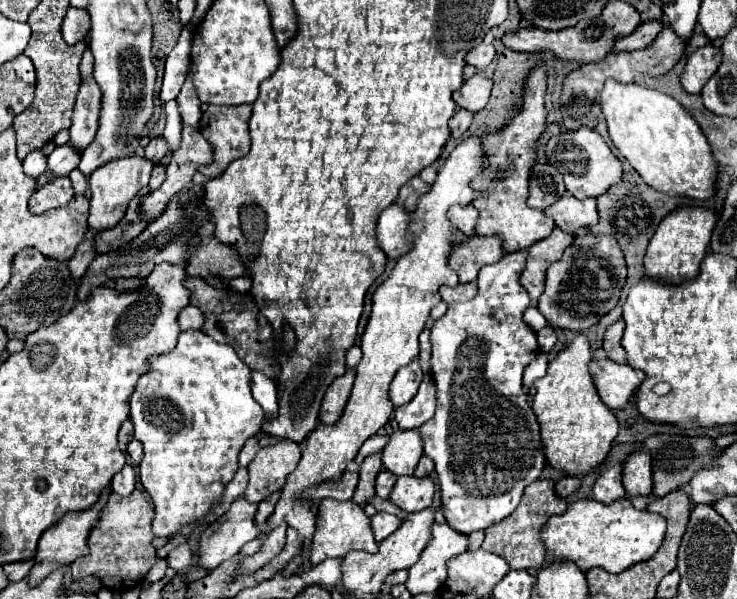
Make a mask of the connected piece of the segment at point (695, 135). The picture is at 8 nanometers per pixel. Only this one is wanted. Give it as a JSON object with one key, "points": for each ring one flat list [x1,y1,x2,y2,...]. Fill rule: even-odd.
{"points":[[609,79,605,83,605,89,601,93,601,107,603,115,609,127,609,135,613,145,619,149,619,153,631,163,631,167,643,177,647,185,653,189,667,193,671,197,689,197,689,199,711,199,715,195,715,181,717,181,717,161,713,159,711,147,699,127,699,123,669,95,663,95,659,91,651,91,645,85,631,83,621,85]]}

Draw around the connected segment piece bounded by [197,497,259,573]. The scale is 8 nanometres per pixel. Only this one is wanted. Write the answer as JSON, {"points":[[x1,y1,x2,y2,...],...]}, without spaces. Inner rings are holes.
{"points":[[243,497,233,501,229,511,201,533,197,565,211,573,225,559,237,555,247,541,253,541,259,535,259,527,253,521,255,511,257,505,247,503]]}

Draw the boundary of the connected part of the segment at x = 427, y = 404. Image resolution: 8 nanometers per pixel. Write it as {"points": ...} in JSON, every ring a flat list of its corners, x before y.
{"points":[[425,377,411,403,395,409,395,419,401,429,417,429,433,417,433,411,435,411,435,385,429,377]]}

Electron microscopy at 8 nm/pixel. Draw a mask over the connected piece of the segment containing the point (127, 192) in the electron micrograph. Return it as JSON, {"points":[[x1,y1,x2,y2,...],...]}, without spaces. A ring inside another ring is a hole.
{"points":[[127,157,127,159,115,159,113,163,107,163,99,169,95,169,89,177,89,189,91,189,91,213,89,213,89,227,93,231,105,231,115,227,125,211,129,201,149,185,149,177,153,171,153,163,141,157]]}

